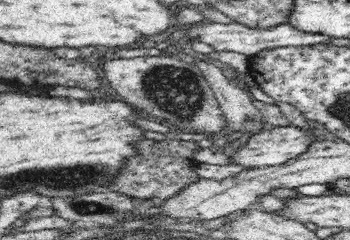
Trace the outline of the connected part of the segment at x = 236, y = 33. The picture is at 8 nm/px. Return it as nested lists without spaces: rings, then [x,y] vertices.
[[[212,22],[208,25],[192,28],[186,37],[198,37],[202,43],[208,43],[214,52],[226,51],[234,53],[243,53],[247,56],[255,56],[262,49],[274,49],[274,47],[288,47],[288,45],[314,45],[314,43],[326,43],[332,39],[331,35],[322,35],[321,33],[308,33],[301,29],[296,29],[289,22],[274,25],[274,27],[248,27],[241,23],[234,22],[230,24],[221,24]]]

